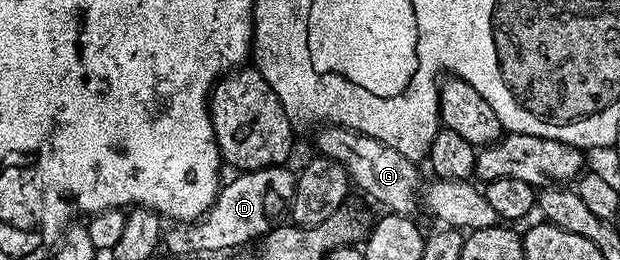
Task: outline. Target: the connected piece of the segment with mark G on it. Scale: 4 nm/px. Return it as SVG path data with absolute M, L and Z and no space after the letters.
M325 125L316 136L317 152L325 159L338 162L348 172L349 181L378 203L386 206L393 215L411 216L420 208L418 184L419 165L404 155L378 142L373 136L362 135L340 125Z

